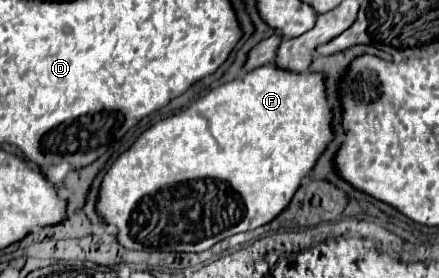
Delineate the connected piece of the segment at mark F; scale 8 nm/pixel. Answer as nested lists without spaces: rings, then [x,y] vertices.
[[[264,65],[258,67],[254,71],[248,71],[246,75],[224,83],[216,89],[212,89],[210,93],[206,93],[204,97],[196,99],[188,109],[180,111],[178,115],[166,117],[162,121],[158,121],[156,125],[152,125],[150,129],[146,129],[136,143],[124,151],[108,169],[108,173],[104,175],[102,187],[100,187],[100,199],[96,209],[100,211],[100,215],[104,217],[106,223],[112,223],[118,227],[118,241],[120,245],[124,245],[126,249],[136,249],[136,251],[178,251],[178,253],[200,253],[210,249],[214,243],[242,233],[242,231],[250,231],[256,227],[262,227],[266,223],[270,223],[272,219],[276,219],[292,201],[292,197],[296,195],[296,191],[302,185],[302,179],[308,177],[314,167],[316,161],[320,159],[320,155],[328,149],[328,145],[334,141],[336,133],[332,129],[332,121],[334,121],[334,113],[332,107],[328,105],[328,95],[326,95],[326,73],[322,71],[308,71],[308,73],[294,73],[294,71],[286,71],[278,65]]]

